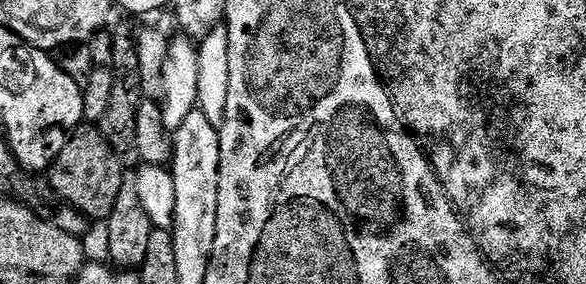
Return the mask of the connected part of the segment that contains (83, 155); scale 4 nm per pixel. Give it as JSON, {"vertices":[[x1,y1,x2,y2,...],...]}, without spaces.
{"vertices":[[82,123,66,137,69,138,66,139,65,146,58,153,56,150,55,156,52,158,51,168,47,173,49,186,64,201,71,203,71,207,83,211,85,217,92,219,94,222,104,222,109,218,111,211,115,207,115,199,119,199,123,175,126,172,123,166,121,166,122,158,109,146,107,139,103,139,100,128,96,124]]}

